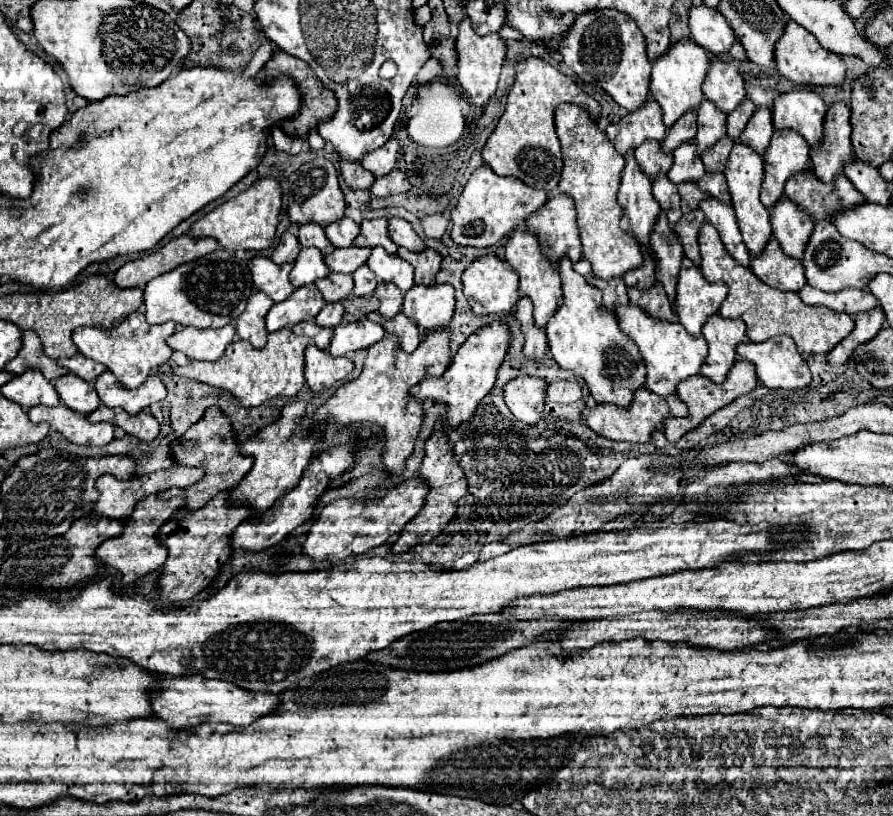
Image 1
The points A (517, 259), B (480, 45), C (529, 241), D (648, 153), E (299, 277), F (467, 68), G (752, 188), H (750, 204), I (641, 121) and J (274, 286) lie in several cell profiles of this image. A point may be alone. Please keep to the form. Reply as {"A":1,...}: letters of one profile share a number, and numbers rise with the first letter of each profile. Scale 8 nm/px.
{"A":1,"B":2,"C":1,"D":3,"E":4,"F":2,"G":5,"H":5,"I":6,"J":7}

